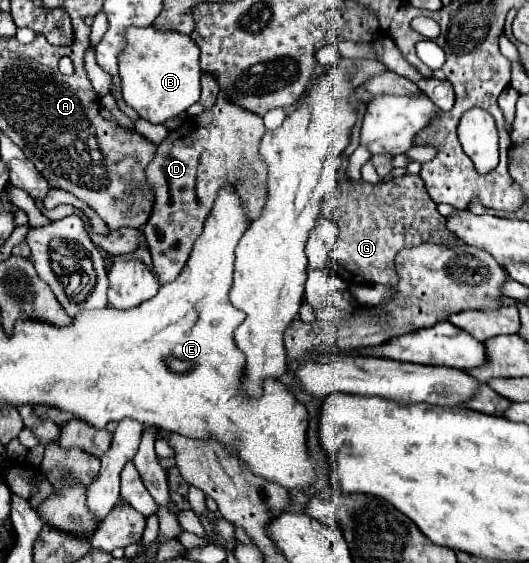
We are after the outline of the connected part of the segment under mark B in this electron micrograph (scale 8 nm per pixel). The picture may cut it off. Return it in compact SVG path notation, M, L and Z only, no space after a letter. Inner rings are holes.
M130 28L126 52L120 56L120 78L124 102L150 124L164 124L178 118L200 98L198 46L190 36L178 32L158 32L154 28Z

